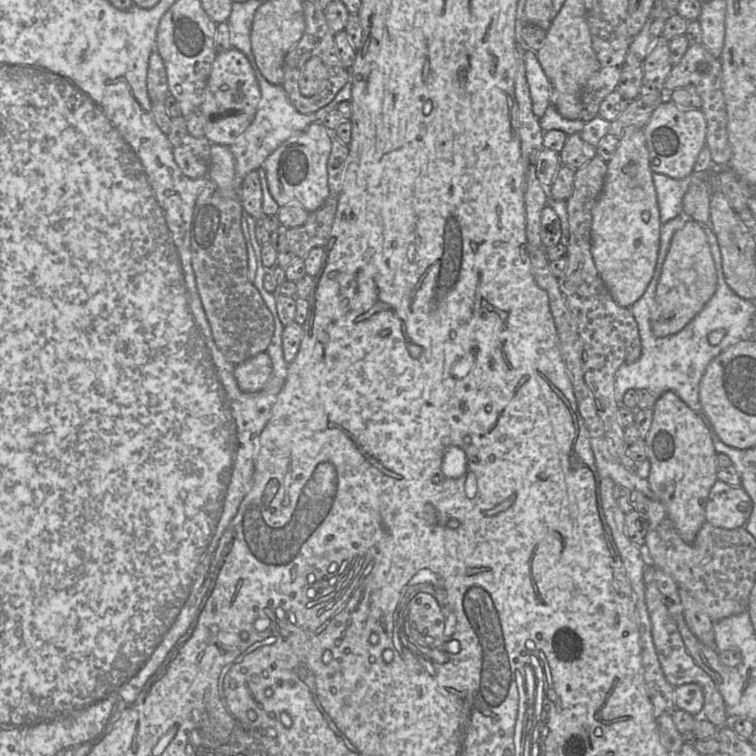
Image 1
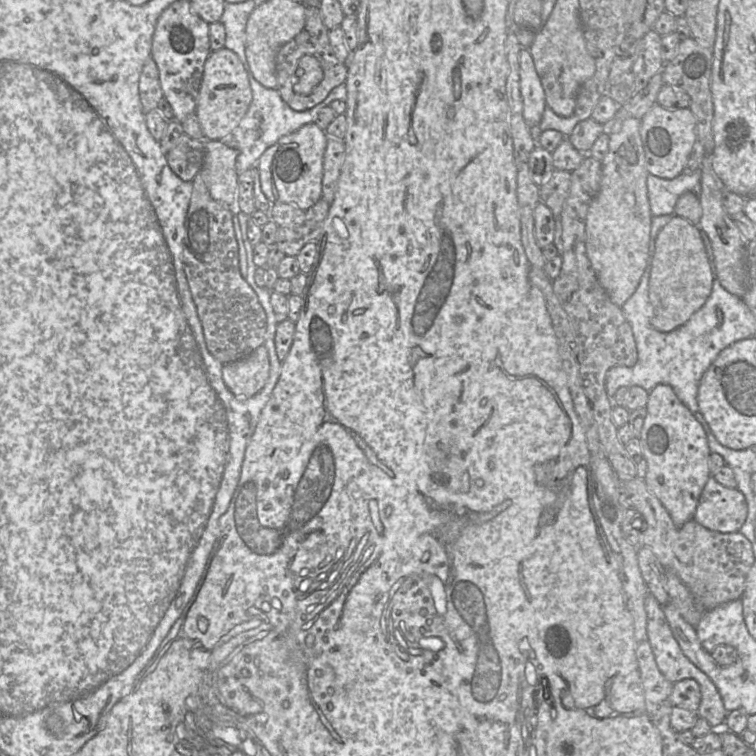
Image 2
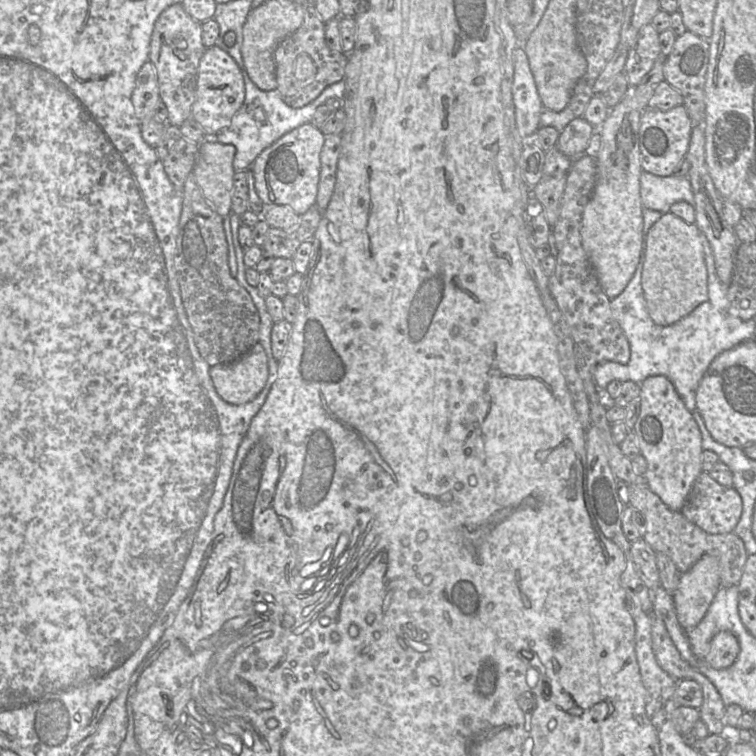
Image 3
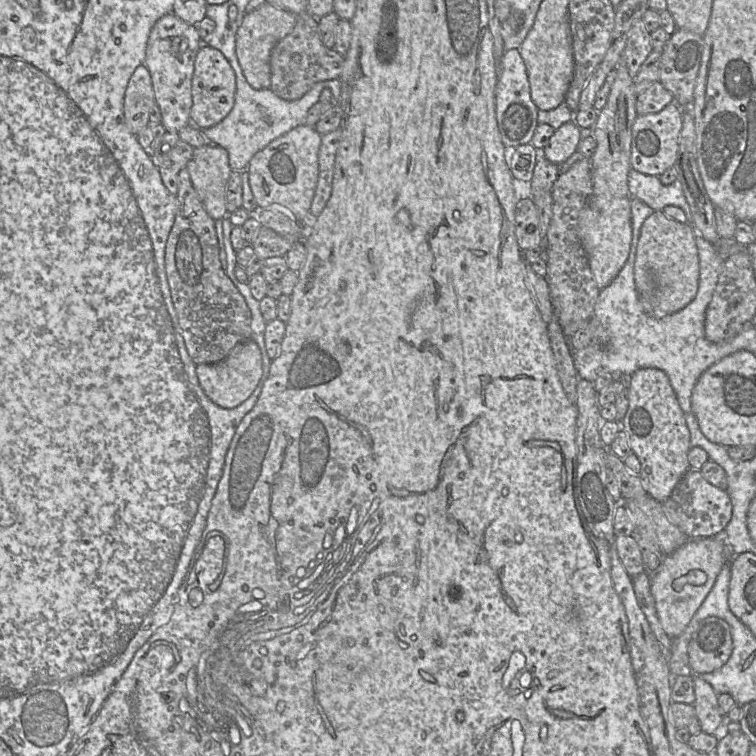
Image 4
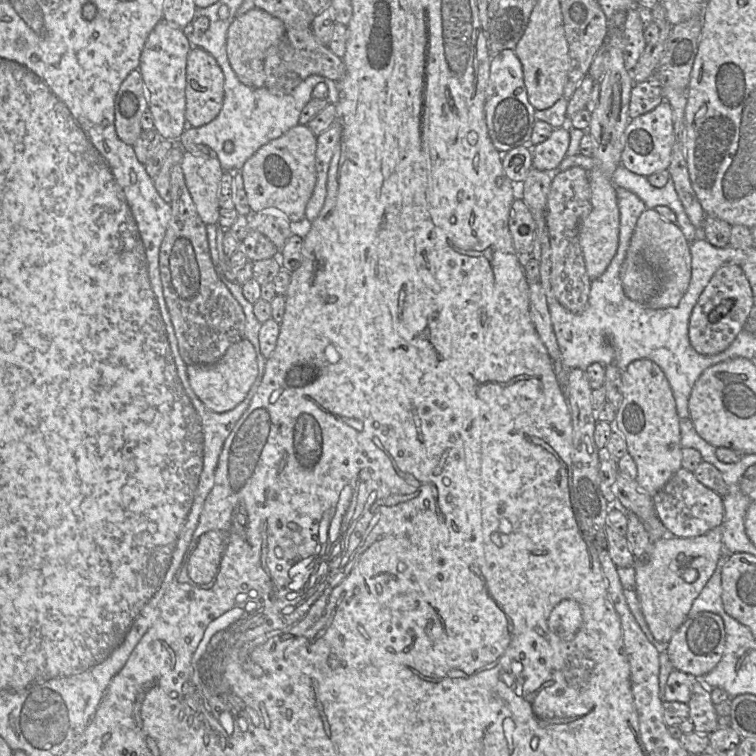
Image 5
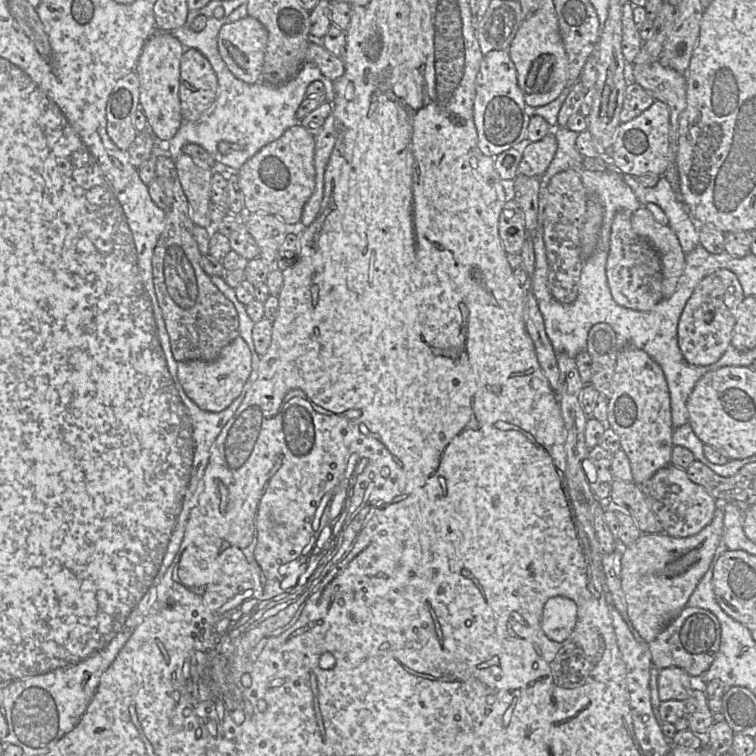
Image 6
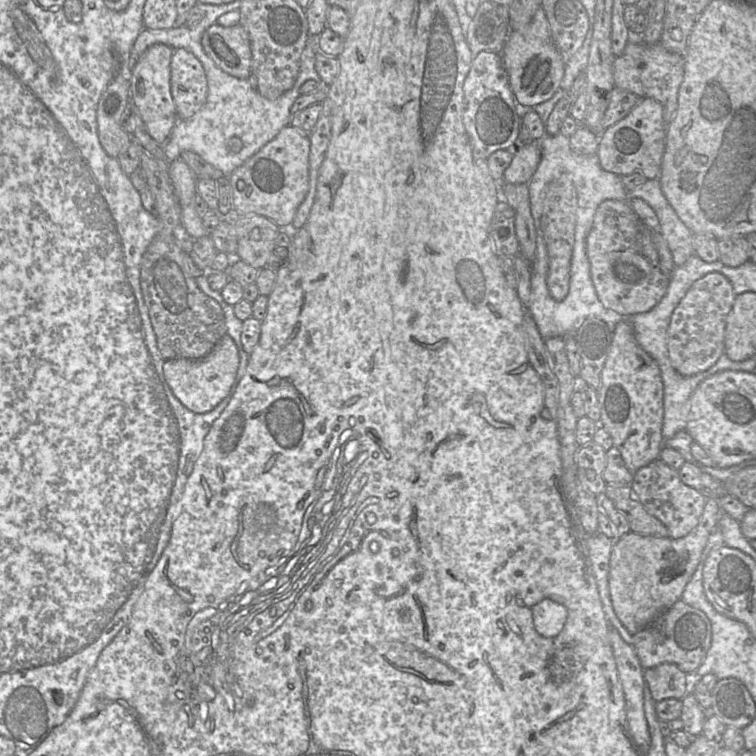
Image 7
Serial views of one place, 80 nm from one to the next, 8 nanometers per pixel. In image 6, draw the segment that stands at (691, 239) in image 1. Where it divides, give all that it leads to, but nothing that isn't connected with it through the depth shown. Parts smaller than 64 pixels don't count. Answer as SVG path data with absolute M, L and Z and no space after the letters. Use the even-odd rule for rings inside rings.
M644 206L633 212L632 226L634 231L649 241L658 252L662 263L663 299L669 298L677 288L686 263L686 254L678 237L668 225L657 222Z

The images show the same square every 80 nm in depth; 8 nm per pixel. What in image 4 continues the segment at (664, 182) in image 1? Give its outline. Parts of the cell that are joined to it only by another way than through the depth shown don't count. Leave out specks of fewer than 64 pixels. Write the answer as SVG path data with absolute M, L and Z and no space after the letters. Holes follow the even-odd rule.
M631 169L628 175L628 187L632 197L641 200L654 211L662 211L666 206L681 208L685 212L687 223L692 224L690 207L679 179L664 185L658 176L646 175Z

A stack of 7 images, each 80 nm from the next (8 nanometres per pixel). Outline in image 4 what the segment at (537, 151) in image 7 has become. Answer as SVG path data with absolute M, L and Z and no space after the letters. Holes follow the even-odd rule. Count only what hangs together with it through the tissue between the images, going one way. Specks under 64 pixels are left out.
M572 120L555 130L549 143L542 150L546 159L555 164L562 164L578 151L582 140L581 128Z

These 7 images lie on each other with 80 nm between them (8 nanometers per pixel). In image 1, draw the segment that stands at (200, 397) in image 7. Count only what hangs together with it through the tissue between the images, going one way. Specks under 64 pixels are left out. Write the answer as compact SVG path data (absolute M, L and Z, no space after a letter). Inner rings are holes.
M267 352L237 364L234 376L241 391L255 393L260 391L269 381L272 374L272 361Z

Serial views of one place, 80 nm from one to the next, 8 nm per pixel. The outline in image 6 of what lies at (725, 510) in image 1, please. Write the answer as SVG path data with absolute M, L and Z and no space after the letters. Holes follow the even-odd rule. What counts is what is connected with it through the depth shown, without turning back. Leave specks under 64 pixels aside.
M668 465L639 485L648 504L663 526L663 532L676 538L694 536L712 521L720 503L702 486L692 482L686 471Z

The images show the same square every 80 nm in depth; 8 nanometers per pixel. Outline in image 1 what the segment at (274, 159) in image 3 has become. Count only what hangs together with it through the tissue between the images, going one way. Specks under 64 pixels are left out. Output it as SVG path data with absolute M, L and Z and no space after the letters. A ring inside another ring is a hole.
M321 123L310 124L302 133L283 142L264 161L268 188L278 203L299 204L308 212L320 208L329 196L327 162L334 133Z

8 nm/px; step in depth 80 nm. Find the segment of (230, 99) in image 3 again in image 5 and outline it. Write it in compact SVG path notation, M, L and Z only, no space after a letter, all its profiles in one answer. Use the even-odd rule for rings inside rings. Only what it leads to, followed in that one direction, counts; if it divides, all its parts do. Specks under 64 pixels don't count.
M192 47L186 66L187 125L200 127L213 121L224 101L225 77L216 59L199 47Z

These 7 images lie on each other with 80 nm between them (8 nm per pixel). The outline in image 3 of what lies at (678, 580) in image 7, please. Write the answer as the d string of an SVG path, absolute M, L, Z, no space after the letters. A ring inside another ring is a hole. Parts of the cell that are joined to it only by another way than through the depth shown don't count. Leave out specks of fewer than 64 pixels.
M703 555L687 572L680 575L678 588L671 593L680 625L689 630L705 616L717 591L720 589L720 561L717 556Z

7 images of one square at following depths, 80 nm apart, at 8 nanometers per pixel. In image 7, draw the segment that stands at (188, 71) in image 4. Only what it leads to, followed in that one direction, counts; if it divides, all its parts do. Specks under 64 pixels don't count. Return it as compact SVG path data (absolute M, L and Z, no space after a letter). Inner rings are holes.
M157 43L141 55L132 68L130 102L143 120L150 137L163 145L179 120L171 93L171 59L174 48Z

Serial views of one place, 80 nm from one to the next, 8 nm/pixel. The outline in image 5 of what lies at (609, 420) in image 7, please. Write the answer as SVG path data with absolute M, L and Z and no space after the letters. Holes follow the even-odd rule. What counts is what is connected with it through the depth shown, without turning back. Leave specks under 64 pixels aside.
M638 359L631 362L622 371L622 401L616 409L613 422L614 430L620 432L627 445L627 452L637 466L637 483L651 497L654 496L682 468L682 445L680 434L680 418L677 414L675 399L669 382L662 369L650 359Z

